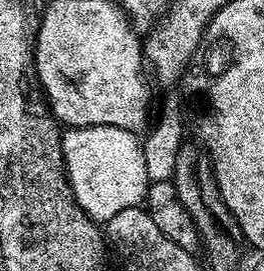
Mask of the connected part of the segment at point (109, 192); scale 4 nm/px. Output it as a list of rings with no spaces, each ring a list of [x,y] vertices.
[[[92,124],[86,128],[66,127],[61,133],[61,149],[65,159],[65,172],[69,176],[69,185],[77,205],[93,220],[98,222],[110,220],[115,218],[115,214],[119,214],[119,210],[136,208],[144,201],[151,181],[144,166],[142,141],[134,133],[119,126],[102,124]]]

